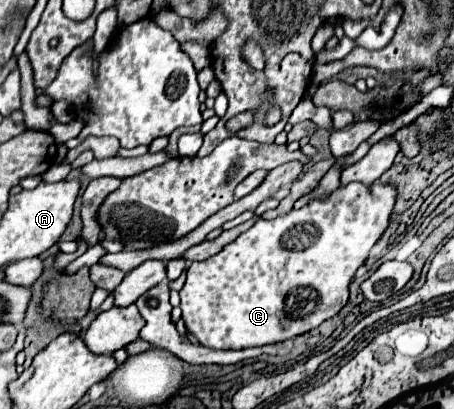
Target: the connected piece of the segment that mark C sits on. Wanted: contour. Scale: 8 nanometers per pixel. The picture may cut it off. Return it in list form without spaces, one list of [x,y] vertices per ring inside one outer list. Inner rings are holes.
[[[352,182],[334,190],[326,200],[312,200],[308,206],[274,220],[258,220],[212,258],[190,264],[186,282],[180,290],[180,308],[186,330],[202,346],[212,350],[242,350],[278,344],[318,328],[324,320],[336,316],[348,302],[348,286],[356,270],[368,258],[370,248],[386,230],[394,200],[394,186],[376,182],[370,190],[360,182]]]

